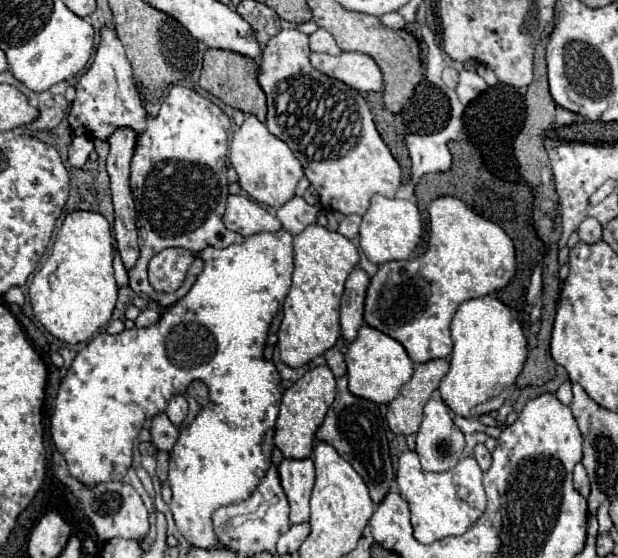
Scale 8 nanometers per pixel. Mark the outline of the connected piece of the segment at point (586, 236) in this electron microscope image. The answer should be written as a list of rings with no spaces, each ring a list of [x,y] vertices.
[[[587,218],[587,220],[583,220],[581,222],[581,226],[579,226],[579,238],[581,238],[581,242],[585,242],[585,244],[595,244],[595,242],[599,242],[601,240],[601,224],[595,220],[595,218]]]

